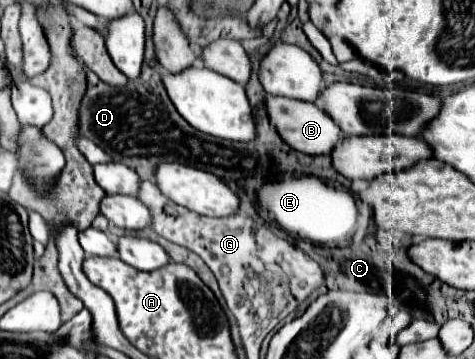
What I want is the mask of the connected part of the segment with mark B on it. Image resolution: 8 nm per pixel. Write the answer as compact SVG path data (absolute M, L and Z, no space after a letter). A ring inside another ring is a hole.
M267 94L267 116L271 118L271 126L279 130L279 136L283 136L283 142L289 142L293 150L299 150L303 154L329 154L341 140L339 126L311 102Z

